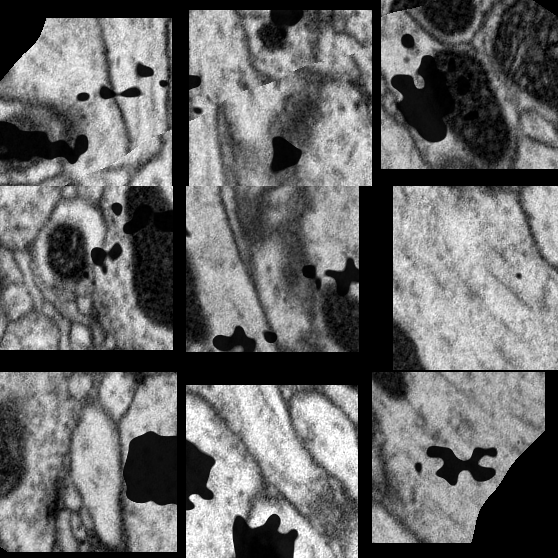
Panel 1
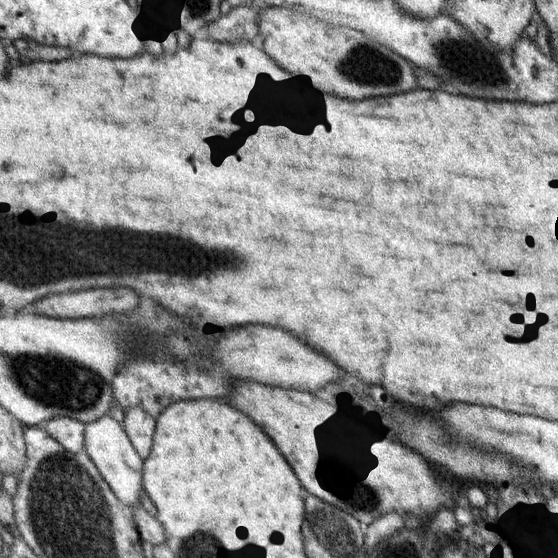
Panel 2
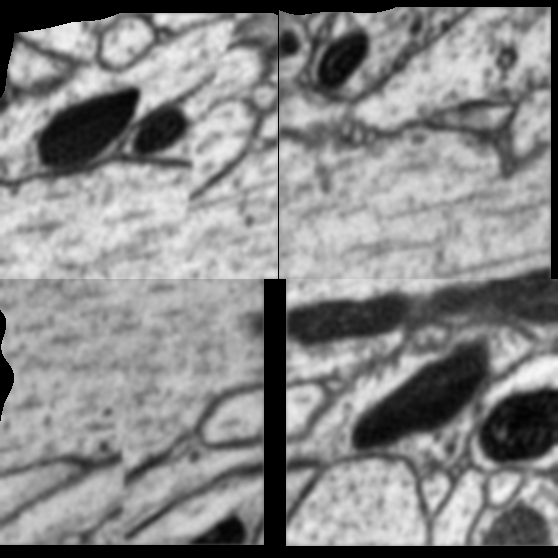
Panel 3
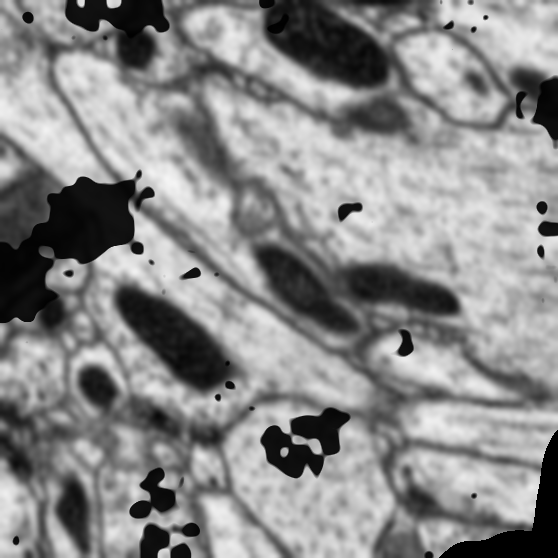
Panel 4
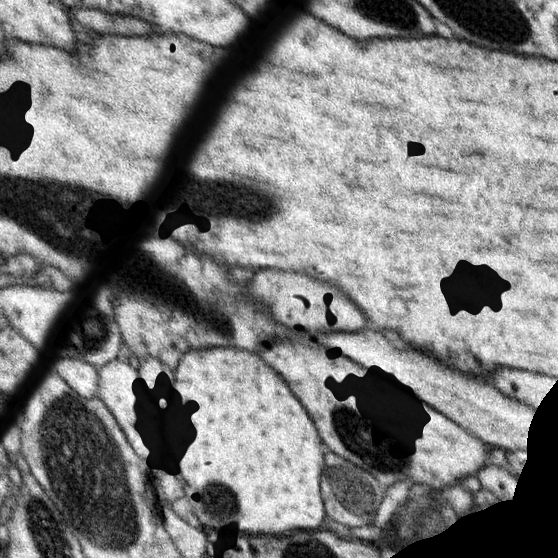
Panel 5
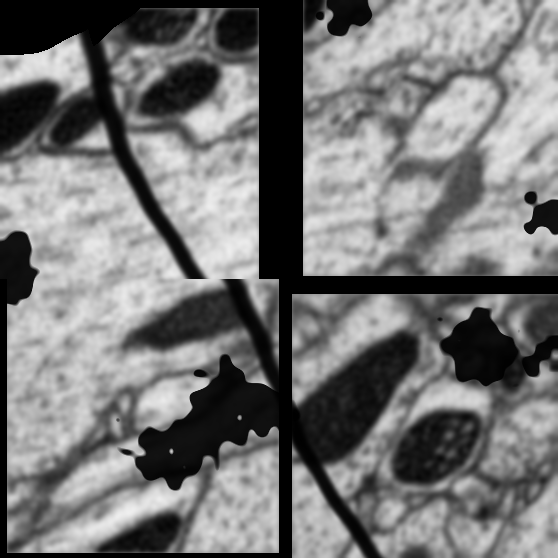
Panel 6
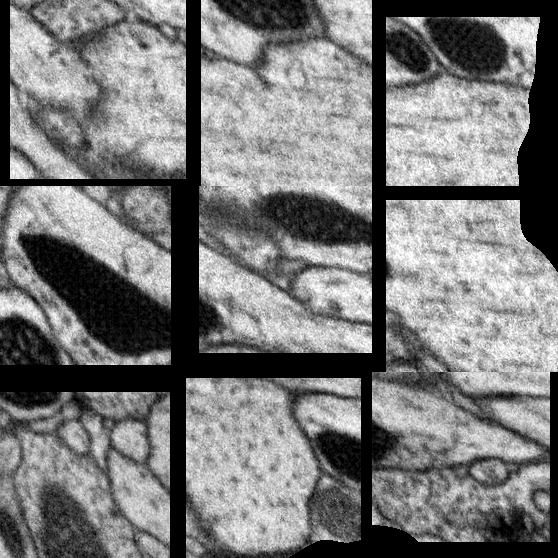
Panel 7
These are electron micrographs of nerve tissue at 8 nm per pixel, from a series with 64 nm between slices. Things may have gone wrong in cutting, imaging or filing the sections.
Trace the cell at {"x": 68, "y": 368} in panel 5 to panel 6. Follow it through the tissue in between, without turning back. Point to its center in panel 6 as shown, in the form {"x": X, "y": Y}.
{"x": 388, "y": 512}

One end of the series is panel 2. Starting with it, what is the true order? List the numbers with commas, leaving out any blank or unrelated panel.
2, 5, 3, 6, 7, 1, 4

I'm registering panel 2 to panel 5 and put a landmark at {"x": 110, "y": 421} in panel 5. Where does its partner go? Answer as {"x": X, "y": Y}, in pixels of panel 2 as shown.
{"x": 98, "y": 477}

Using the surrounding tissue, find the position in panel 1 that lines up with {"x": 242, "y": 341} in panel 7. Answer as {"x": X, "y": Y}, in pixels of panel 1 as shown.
{"x": 216, "y": 409}

